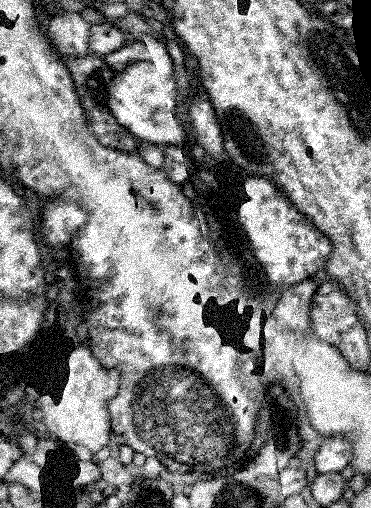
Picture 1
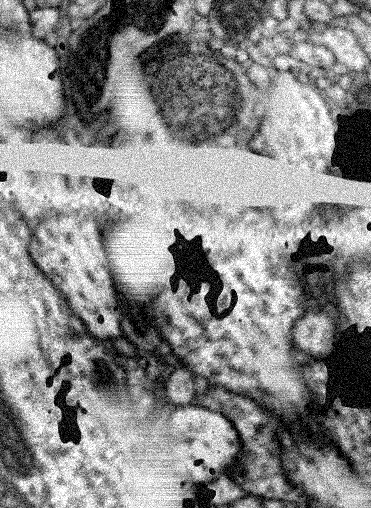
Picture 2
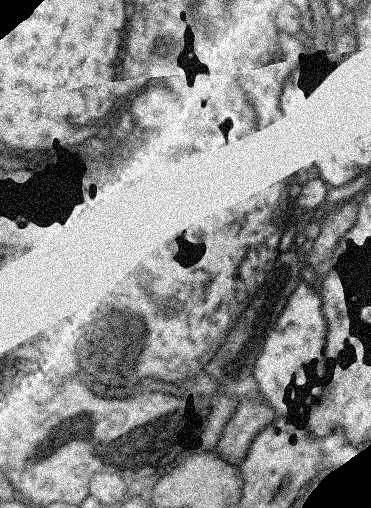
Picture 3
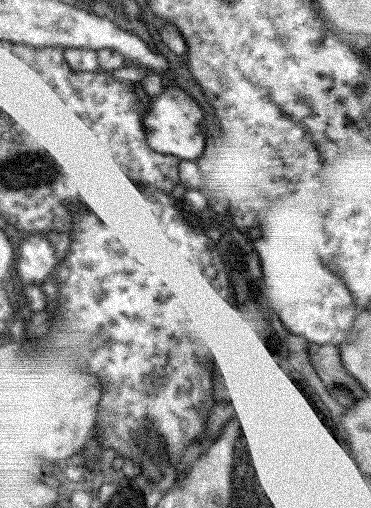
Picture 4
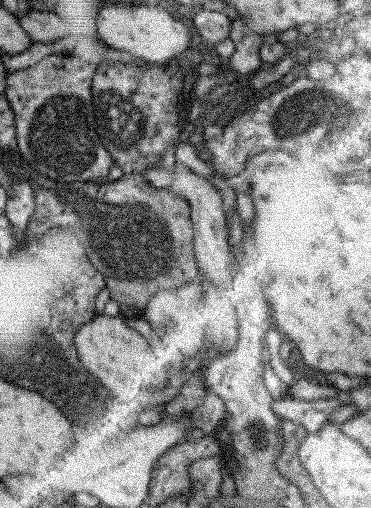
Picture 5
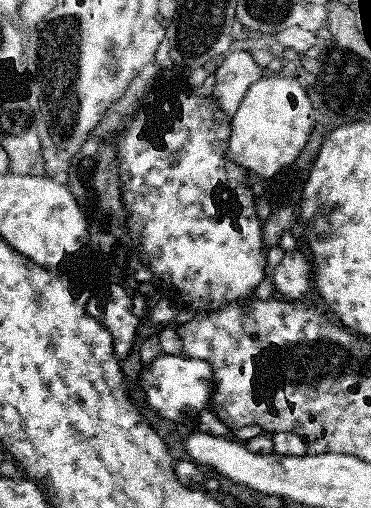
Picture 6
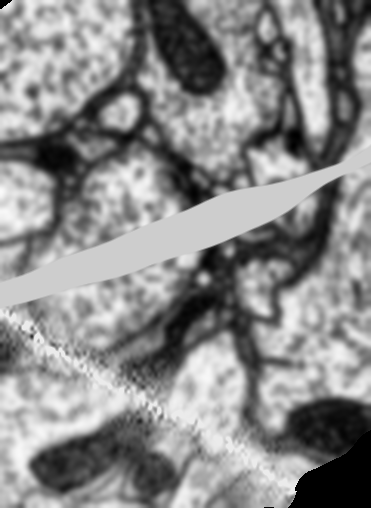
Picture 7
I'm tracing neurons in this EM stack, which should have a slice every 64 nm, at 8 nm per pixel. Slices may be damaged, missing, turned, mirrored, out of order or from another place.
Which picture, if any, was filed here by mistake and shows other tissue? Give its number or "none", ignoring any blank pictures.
5

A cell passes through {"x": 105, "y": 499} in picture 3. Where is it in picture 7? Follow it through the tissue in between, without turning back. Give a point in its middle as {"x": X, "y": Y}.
{"x": 37, "y": 504}

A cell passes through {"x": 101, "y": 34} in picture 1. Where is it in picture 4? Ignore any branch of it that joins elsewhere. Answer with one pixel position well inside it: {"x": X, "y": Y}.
{"x": 109, "y": 60}

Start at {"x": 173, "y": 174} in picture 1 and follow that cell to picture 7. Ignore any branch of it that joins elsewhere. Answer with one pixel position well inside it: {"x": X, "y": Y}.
{"x": 240, "y": 182}

